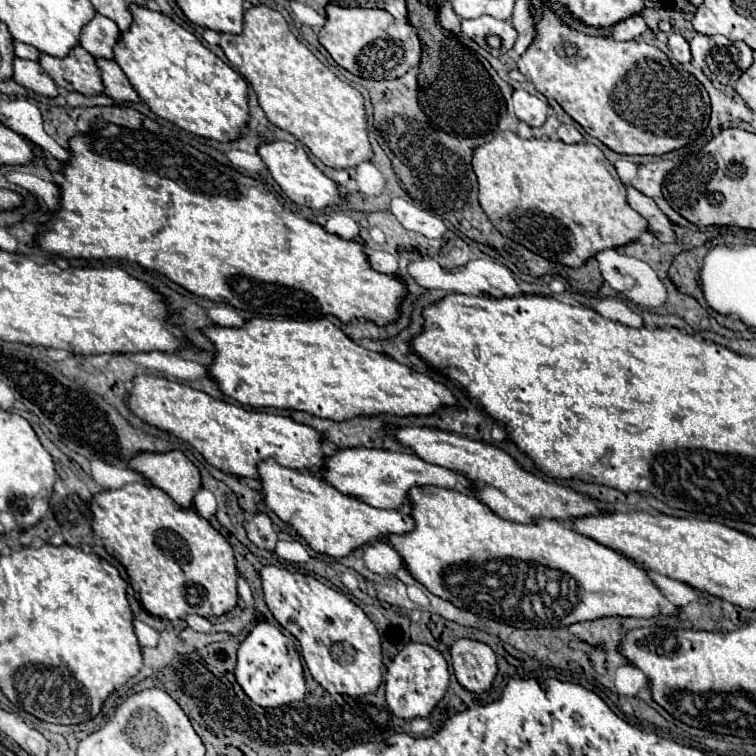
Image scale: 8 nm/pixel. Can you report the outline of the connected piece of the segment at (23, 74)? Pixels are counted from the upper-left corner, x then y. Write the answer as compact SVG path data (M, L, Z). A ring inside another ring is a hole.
M14 59L14 75L12 79L26 87L32 89L38 95L46 95L46 97L56 97L58 89L54 85L54 81L44 73L44 69L36 63L36 61L26 61L26 59Z

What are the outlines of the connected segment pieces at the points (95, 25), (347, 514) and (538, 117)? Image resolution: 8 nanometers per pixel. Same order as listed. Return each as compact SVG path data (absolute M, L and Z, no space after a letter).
M98 13L80 31L80 45L92 57L112 59L112 47L116 45L118 39L120 39L118 25L114 21L110 21L108 17L98 15Z
M274 459L258 465L264 503L286 523L290 523L316 553L330 557L348 557L354 549L392 535L410 533L416 523L410 515L394 509L376 509L360 499L340 493L336 487L312 473L298 473L278 465Z
M516 89L512 94L512 102L516 117L520 121L528 123L530 127L544 125L544 121L548 117L548 107L550 107L548 101L538 99L524 89Z

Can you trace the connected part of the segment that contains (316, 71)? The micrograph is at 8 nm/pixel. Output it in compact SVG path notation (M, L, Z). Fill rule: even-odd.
M254 5L244 13L244 29L238 35L220 33L220 47L228 61L238 69L238 73L252 85L258 95L258 103L264 109L268 121L288 133L292 133L298 141L302 141L314 157L318 157L324 165L332 169L356 167L360 161L368 161L372 157L370 141L368 141L368 123L364 115L364 99L360 91L352 85L340 81L326 65L322 65L306 45L302 45L290 31L286 19L266 7Z

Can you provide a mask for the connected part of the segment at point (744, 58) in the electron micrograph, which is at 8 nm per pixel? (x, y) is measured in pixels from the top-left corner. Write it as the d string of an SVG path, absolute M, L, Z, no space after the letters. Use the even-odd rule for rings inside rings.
M696 35L690 49L692 65L720 85L734 85L752 65L752 49L744 41L730 41L724 35Z

